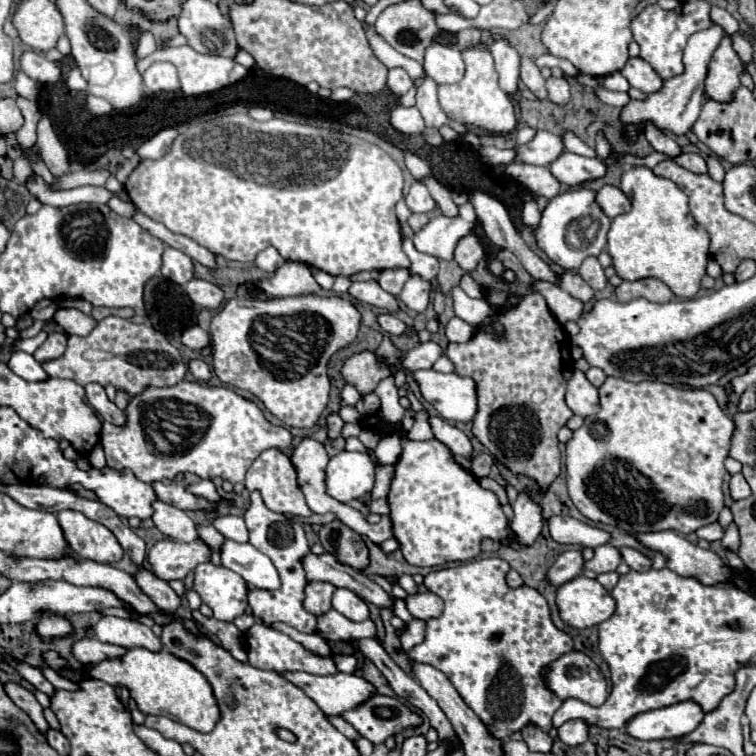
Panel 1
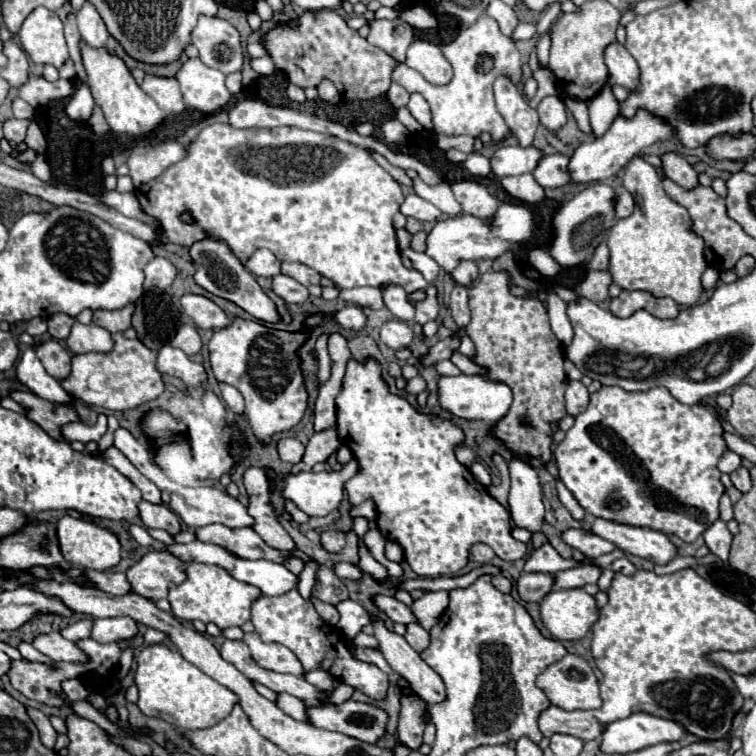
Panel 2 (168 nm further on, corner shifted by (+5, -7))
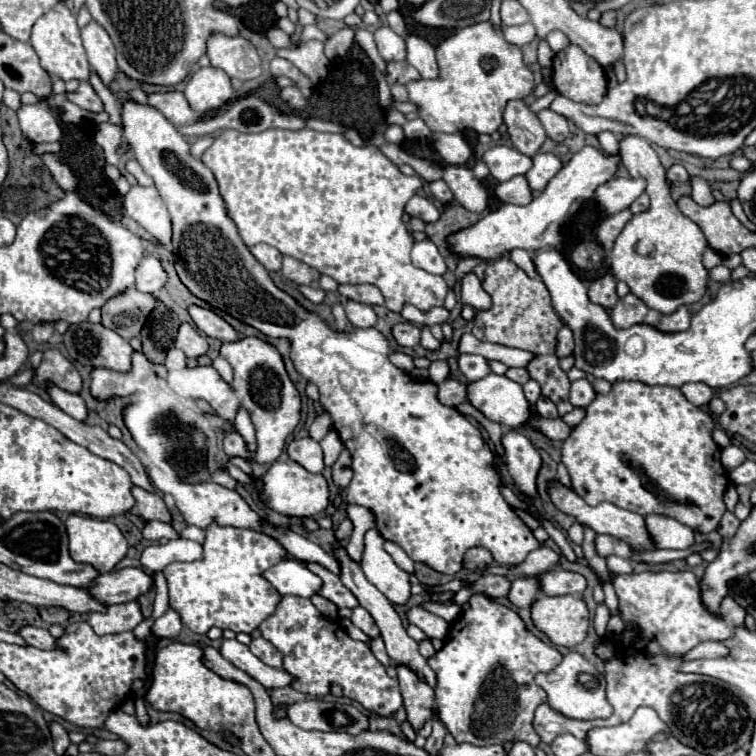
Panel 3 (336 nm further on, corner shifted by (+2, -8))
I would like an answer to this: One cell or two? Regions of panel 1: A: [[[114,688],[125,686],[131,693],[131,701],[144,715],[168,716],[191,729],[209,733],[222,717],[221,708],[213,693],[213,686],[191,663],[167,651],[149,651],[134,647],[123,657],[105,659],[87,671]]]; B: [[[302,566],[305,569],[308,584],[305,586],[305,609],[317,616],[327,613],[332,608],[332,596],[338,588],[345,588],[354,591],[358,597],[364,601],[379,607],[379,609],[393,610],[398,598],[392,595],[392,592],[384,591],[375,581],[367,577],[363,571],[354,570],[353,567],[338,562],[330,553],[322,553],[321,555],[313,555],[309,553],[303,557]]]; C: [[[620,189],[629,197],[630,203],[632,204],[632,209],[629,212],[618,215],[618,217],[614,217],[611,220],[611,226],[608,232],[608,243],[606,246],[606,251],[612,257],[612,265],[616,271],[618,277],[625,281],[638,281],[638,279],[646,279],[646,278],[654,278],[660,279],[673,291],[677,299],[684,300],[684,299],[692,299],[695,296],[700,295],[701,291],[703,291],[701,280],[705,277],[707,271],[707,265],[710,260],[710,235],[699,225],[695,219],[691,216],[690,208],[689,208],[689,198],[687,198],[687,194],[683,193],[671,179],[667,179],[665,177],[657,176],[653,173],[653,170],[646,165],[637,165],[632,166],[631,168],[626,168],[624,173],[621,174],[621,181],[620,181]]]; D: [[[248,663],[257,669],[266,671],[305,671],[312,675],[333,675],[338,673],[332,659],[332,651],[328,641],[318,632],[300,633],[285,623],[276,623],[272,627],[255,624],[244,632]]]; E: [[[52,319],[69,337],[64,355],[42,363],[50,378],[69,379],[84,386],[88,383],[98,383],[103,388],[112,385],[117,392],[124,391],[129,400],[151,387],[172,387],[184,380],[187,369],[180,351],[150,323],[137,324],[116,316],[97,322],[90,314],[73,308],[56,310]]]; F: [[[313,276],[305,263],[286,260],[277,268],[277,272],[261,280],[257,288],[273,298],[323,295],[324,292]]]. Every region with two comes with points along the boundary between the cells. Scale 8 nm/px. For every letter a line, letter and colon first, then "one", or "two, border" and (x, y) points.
A: one
B: two, border (308, 582), (320, 580), (331, 582), (338, 587)
C: one
D: two, border (271, 627), (284, 631), (308, 650), (319, 656), (331, 656)
E: two, border (98, 322), (84, 336), (69, 336)
F: one

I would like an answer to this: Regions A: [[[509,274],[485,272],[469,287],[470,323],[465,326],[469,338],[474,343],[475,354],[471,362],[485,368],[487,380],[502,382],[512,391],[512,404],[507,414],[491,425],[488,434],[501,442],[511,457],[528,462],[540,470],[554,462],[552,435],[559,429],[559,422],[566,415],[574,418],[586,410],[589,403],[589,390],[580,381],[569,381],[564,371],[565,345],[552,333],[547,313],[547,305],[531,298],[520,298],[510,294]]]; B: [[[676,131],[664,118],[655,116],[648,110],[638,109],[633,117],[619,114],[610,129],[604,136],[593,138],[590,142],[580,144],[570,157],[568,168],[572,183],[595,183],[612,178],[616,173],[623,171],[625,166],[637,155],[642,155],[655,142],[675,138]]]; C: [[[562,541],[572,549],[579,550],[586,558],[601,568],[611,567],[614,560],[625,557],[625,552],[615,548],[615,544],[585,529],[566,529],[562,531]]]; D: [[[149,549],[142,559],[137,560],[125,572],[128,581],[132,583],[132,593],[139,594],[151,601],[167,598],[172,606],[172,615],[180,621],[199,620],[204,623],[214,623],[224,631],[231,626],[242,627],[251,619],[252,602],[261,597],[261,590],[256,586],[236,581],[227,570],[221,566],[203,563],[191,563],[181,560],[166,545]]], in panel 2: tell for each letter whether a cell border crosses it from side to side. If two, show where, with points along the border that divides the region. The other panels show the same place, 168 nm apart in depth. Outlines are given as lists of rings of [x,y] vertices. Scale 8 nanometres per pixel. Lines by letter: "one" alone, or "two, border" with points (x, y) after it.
A: two, border (568, 380), (565, 383), (564, 390), (564, 407), (567, 414)
B: one
C: two, border (615, 548), (607, 553), (586, 560)
D: two, border (190, 562), (185, 570), (185, 579), (174, 584), (169, 589), (167, 597)

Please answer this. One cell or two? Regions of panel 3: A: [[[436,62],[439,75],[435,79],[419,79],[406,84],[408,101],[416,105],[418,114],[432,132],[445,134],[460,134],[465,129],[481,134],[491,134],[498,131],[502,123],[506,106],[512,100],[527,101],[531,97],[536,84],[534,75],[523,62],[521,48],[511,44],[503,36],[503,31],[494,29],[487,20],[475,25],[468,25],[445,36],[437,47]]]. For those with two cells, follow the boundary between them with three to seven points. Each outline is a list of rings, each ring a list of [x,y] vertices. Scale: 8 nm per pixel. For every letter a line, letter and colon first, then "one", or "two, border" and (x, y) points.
A: one

